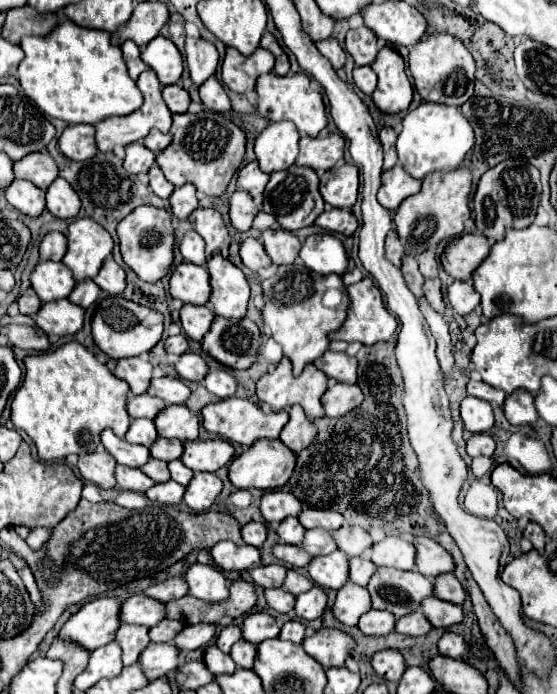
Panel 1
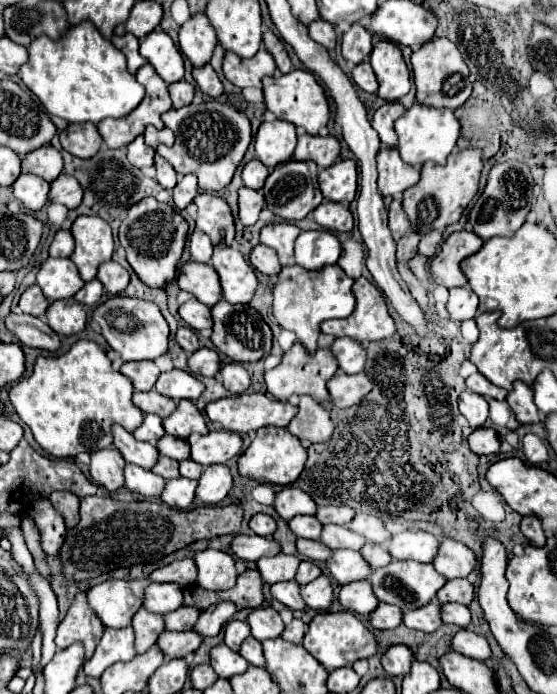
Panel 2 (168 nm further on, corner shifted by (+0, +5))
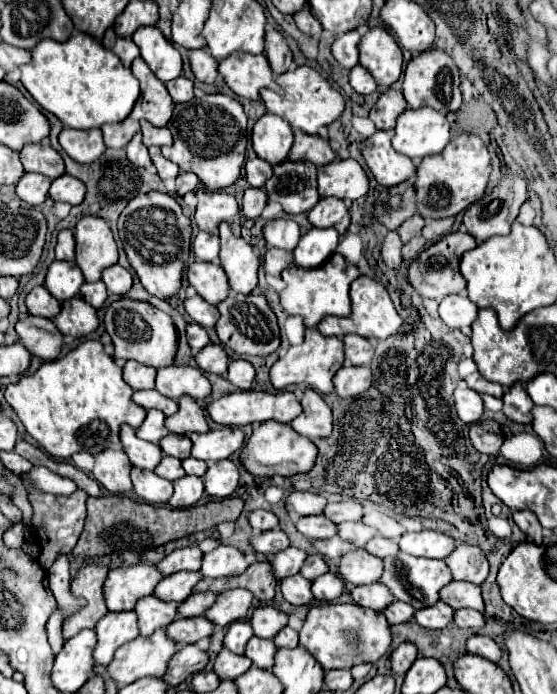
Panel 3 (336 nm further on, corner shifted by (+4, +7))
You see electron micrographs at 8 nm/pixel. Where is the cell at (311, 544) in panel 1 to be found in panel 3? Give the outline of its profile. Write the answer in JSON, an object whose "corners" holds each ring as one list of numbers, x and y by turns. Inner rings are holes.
{"corners":[[339,523,337,525,337,535,343,539,343,541,349,541,353,543,355,547,363,547,369,539,373,539,377,533,377,529,373,527,367,527,363,523]]}

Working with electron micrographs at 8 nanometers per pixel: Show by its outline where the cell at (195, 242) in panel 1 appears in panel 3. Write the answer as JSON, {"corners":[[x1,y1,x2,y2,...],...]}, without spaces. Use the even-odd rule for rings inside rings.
{"corners":[[199,231,193,241,193,253,199,261,217,261,219,255,219,237]]}

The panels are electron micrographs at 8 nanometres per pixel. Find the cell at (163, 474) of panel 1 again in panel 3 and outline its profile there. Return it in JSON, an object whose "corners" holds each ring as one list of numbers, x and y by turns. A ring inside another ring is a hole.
{"corners":[[165,455,165,457,161,459,161,463,155,467,155,473,157,473,159,477,169,479,169,481,175,481,175,479,179,479,179,477,185,475,185,471,181,469,181,461,175,459,175,457,167,457,167,455]]}

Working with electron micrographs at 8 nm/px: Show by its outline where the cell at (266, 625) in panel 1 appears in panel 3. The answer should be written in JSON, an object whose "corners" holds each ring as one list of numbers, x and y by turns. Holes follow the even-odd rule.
{"corners":[[255,607,251,625,257,637,273,639,287,625,287,615,275,607]]}

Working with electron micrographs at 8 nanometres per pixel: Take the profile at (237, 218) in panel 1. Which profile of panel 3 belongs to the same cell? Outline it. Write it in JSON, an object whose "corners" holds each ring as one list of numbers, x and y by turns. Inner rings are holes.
{"corners":[[249,187,249,189,245,189,243,209,241,209,241,211,243,211,243,215,245,215,247,219,257,219,257,217,261,215,265,203,267,203,265,191,263,191,263,189,253,189,253,187]]}

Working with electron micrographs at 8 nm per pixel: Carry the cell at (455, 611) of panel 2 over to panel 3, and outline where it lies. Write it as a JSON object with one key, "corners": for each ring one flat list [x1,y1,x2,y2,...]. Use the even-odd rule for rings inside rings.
{"corners":[[457,609,455,615,453,615,453,623,455,623,457,627,479,629,479,627,483,627,485,619,483,619,483,615,481,615,479,611,475,611,475,609]]}

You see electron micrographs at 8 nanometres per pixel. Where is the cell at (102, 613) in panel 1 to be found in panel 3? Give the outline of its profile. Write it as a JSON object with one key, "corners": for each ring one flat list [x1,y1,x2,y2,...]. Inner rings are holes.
{"corners":[[131,565,109,571,103,583,107,609,113,613,133,611,135,603,151,595,161,579,161,573,157,573,157,569,151,565]]}

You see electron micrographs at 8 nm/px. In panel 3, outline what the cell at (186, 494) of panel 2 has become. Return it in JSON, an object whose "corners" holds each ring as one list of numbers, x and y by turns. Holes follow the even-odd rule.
{"corners":[[181,477,173,481,173,497,167,501,175,509,193,507,203,495,203,479,199,477]]}

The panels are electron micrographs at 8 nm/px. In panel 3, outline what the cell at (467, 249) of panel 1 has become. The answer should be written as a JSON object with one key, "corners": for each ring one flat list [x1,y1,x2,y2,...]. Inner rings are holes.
{"corners":[[455,231,455,233,445,235,441,241,437,241,429,249,425,249,417,257,417,261,413,261,409,265,409,283,421,293,421,297,429,297,429,299,437,299,437,301,441,301,443,297,447,297,451,293,461,293,465,289,465,281,459,273,459,259,465,251,471,251,475,245,477,243,469,233]]}

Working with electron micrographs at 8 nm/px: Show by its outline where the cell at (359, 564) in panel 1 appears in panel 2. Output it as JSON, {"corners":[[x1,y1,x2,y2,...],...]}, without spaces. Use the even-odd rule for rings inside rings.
{"corners":[[367,543,367,545,361,549,361,555,367,559,367,563,369,563,373,569,391,563,391,559,393,559,393,557,389,555,389,551,387,551,385,547,377,545,377,543]]}

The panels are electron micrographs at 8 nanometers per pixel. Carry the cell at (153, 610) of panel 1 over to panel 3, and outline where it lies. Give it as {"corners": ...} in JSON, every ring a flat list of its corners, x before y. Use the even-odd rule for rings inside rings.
{"corners":[[195,571,195,573,175,573,175,575,169,575,169,577,163,577,159,581,159,585,155,587,153,595,161,601,181,603,191,595,191,589,199,579,201,579,199,571]]}

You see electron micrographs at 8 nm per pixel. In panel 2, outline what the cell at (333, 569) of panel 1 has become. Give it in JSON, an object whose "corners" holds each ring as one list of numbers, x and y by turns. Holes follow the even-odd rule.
{"corners":[[337,549,335,555,327,561,327,569,341,585,369,579,369,575,373,573,369,563,365,563,363,555,353,549]]}

